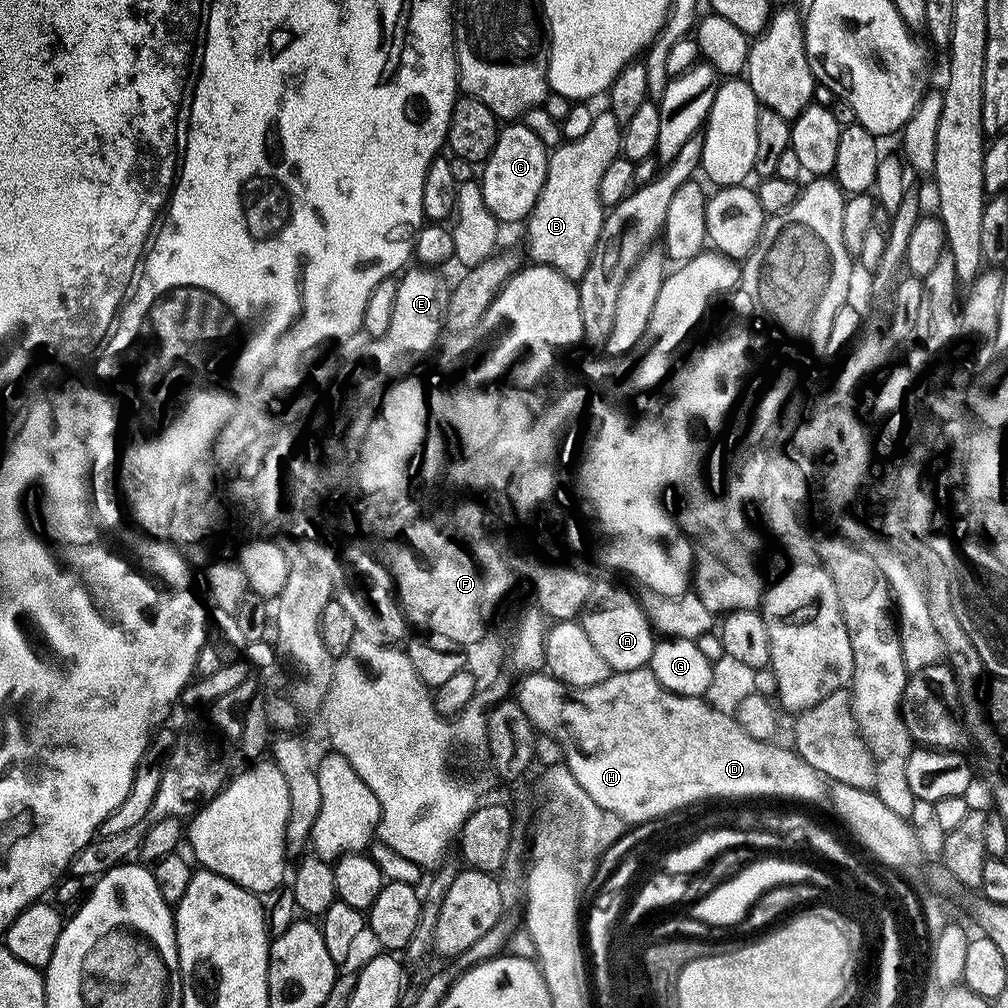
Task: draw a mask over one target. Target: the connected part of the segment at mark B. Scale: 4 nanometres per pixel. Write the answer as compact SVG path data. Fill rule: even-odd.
M604 110L604 113L602 113L601 116L598 117L597 120L594 121L593 124L590 125L589 128L585 130L584 136L578 137L577 140L572 140L572 141L571 140L572 139L569 139L567 142L561 144L559 148L555 149L555 151L553 151L551 153L551 155L549 155L549 158L548 158L548 175L549 175L549 177L551 177L551 179L549 179L548 184L546 186L542 186L542 194L538 198L536 205L534 206L532 212L528 215L528 218L526 221L526 229L528 228L528 250L526 249L526 256L527 256L527 259L529 261L531 261L531 263L533 265L539 266L541 268L553 268L554 270L558 270L561 274L563 274L563 276L568 277L569 280L571 280L573 282L578 282L586 274L586 270L588 269L588 267L590 266L590 262L592 261L592 255L593 255L593 253L596 252L595 241L589 240L589 242L582 242L582 234L583 234L583 232L586 232L589 230L590 225L592 225L594 222L594 219L596 219L596 218L597 218L597 220L599 219L600 213L598 214L598 210L600 211L602 205L600 203L600 193L599 193L599 191L596 191L596 190L598 190L600 188L600 186L602 184L602 177L603 177L603 175L606 174L606 170L607 170L607 168L609 168L610 162L614 162L621 155L621 152L622 152L622 125L620 125L620 123L618 122L618 118L614 118L614 114L612 113L612 111ZM580 176L592 176L592 188L596 189L596 190L592 190L592 193L590 193L589 196L584 196L584 180Z

